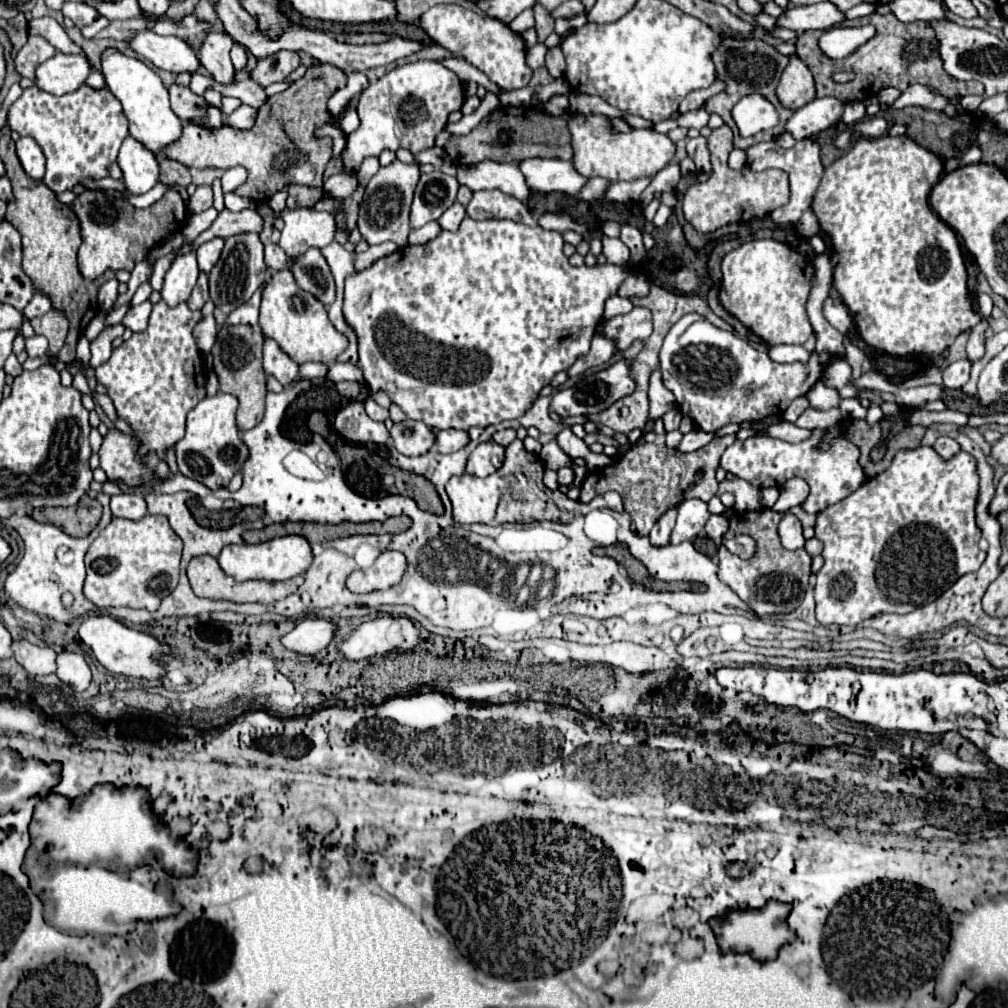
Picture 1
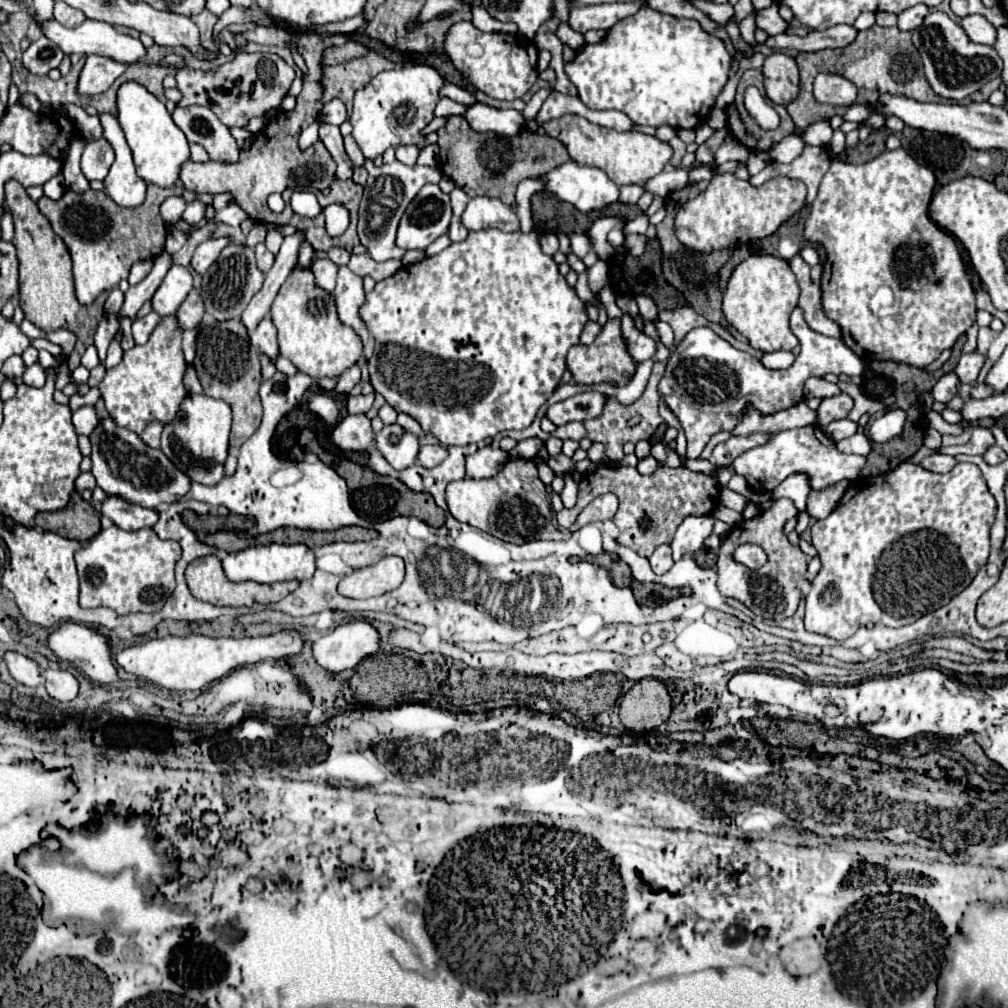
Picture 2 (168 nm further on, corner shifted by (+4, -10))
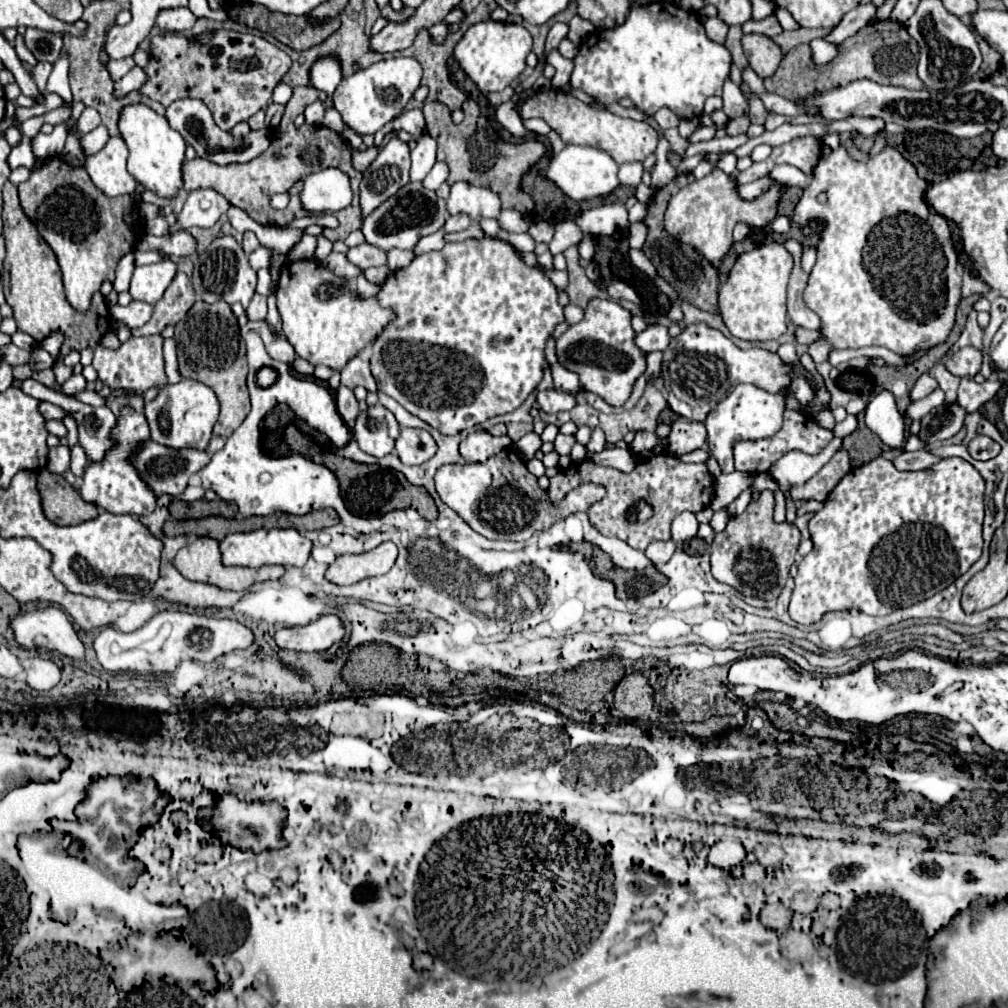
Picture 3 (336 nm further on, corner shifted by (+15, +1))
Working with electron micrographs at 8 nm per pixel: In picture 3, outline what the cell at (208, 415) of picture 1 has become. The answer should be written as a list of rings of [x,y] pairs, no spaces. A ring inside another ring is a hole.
[[[182,379],[176,385],[164,387],[158,393],[158,397],[146,405],[144,415],[150,425],[152,441],[172,449],[206,451],[212,437],[212,427],[218,419],[218,411],[220,411],[218,399],[208,385],[192,381],[192,379]]]

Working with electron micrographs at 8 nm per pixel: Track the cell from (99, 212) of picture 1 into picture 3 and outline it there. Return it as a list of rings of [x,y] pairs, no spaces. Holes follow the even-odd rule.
[[[52,157],[28,181],[18,185],[20,203],[24,213],[36,223],[38,233],[56,253],[62,269],[62,280],[70,305],[78,311],[86,311],[92,293],[96,293],[104,279],[114,281],[114,269],[118,261],[132,251],[138,239],[138,221],[128,223],[124,217],[130,213],[136,217],[136,191],[122,197],[106,197],[88,177],[84,167],[68,167],[62,157]]]

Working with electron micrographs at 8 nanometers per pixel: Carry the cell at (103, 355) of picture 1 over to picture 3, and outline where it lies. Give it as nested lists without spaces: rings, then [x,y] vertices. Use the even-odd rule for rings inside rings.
[[[196,189],[188,195],[188,201],[184,203],[184,209],[176,217],[176,223],[170,225],[170,229],[164,233],[164,237],[174,235],[176,231],[188,229],[192,225],[196,227],[212,227],[222,213],[226,213],[230,203],[226,197],[216,193],[214,189]]]

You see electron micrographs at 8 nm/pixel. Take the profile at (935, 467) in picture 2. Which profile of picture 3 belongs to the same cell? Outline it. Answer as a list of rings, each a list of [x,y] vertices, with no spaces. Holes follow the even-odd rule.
[[[902,451],[892,463],[896,465],[896,469],[900,471],[920,471],[920,469],[928,469],[932,465],[936,465],[940,461],[940,457],[932,455],[930,451]]]

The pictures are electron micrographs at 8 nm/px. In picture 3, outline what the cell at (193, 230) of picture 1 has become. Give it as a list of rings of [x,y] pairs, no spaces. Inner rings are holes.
[[[170,259],[136,267],[132,275],[132,283],[130,283],[132,299],[154,305],[164,295],[174,275],[176,275],[176,263]]]

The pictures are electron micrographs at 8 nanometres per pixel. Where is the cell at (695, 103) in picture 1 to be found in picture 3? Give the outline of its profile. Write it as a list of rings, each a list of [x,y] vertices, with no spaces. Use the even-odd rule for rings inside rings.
[[[868,3],[868,5],[858,5],[856,9],[848,11],[848,13],[840,19],[840,23],[830,29],[830,33],[828,33],[824,39],[826,39],[828,43],[836,43],[836,45],[838,45],[838,43],[842,43],[844,39],[856,35],[856,31],[860,31],[862,27],[866,27],[866,25],[872,23],[872,21],[876,21],[876,9],[874,9],[874,5],[872,5],[872,3]]]

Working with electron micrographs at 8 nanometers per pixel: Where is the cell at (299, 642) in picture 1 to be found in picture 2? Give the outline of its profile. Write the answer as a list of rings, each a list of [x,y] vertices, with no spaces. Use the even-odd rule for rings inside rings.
[[[277,632],[271,636],[255,636],[255,638],[211,638],[201,634],[189,636],[163,636],[147,640],[145,644],[137,644],[115,654],[117,666],[125,672],[135,674],[139,678],[147,678],[153,684],[161,684],[169,690],[199,690],[213,680],[221,680],[229,672],[237,670],[243,664],[255,664],[261,660],[279,660],[285,656],[299,654],[303,646],[303,636],[297,632]]]

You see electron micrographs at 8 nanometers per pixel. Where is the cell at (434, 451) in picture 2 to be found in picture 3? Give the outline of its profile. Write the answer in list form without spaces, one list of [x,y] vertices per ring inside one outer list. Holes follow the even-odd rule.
[[[402,427],[396,439],[396,453],[404,465],[422,465],[436,453],[436,443],[424,429]]]

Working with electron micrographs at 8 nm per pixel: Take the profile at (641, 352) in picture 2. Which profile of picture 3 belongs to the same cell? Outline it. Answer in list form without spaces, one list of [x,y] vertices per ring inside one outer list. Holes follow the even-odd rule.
[[[650,325],[644,331],[636,333],[634,341],[640,351],[652,353],[652,351],[664,351],[670,343],[670,337],[668,337],[668,329],[664,325]]]

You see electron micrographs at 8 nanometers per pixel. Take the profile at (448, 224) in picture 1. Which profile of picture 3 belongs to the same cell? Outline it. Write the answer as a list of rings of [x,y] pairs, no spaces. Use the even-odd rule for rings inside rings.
[[[452,215],[448,217],[444,231],[462,231],[462,229],[468,229],[470,225],[472,225],[472,219],[468,215]]]

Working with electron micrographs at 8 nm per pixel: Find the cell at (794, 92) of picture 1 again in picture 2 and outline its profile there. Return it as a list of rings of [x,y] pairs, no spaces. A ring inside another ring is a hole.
[[[773,52],[763,62],[763,76],[765,76],[765,92],[775,104],[787,106],[787,102],[795,100],[799,92],[799,70],[791,56],[783,52]]]

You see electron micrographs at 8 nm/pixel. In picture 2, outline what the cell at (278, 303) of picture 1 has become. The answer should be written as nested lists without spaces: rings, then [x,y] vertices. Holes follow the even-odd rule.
[[[295,268],[289,274],[271,306],[271,318],[279,332],[279,352],[287,356],[297,366],[297,370],[309,374],[315,380],[323,376],[339,376],[361,358],[361,338],[351,326],[339,320],[335,296],[315,284],[311,270]]]

